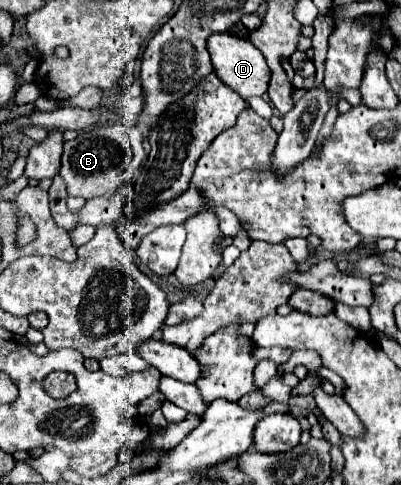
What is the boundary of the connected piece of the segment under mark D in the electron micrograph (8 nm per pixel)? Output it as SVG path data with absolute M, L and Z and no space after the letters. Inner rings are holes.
M213 33L207 39L207 49L211 55L211 63L215 69L215 75L233 91L237 91L243 99L249 99L253 95L263 95L269 85L269 67L263 57L263 53L247 39L233 37L229 33Z

